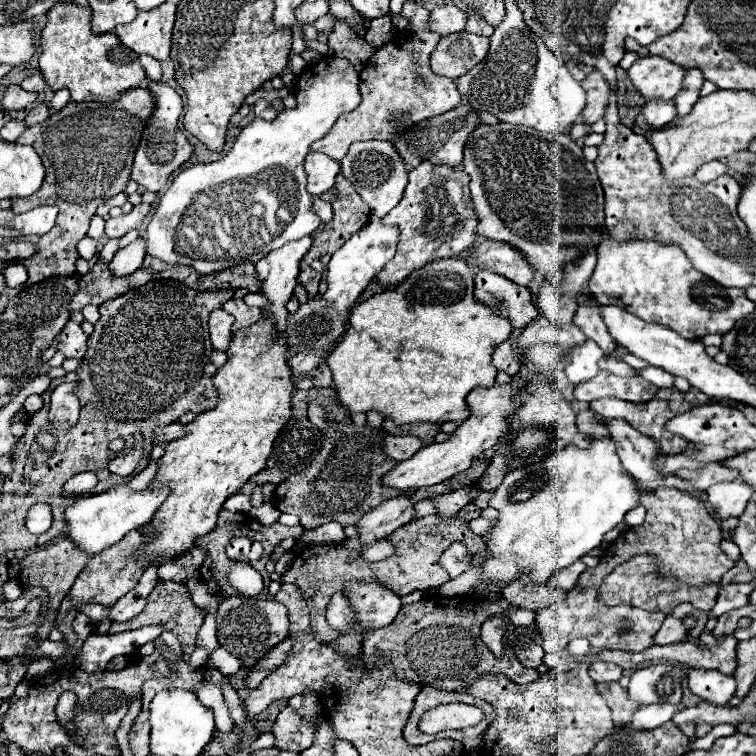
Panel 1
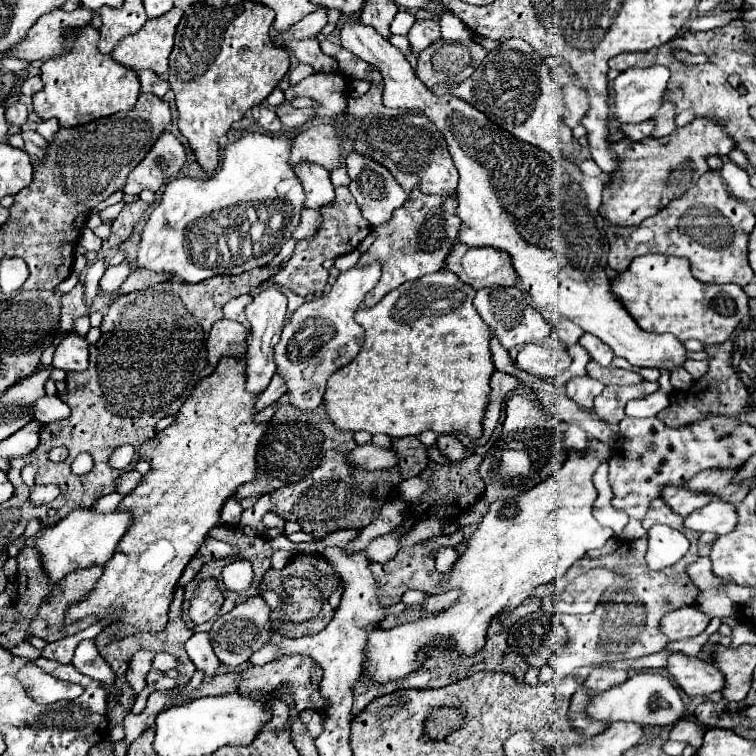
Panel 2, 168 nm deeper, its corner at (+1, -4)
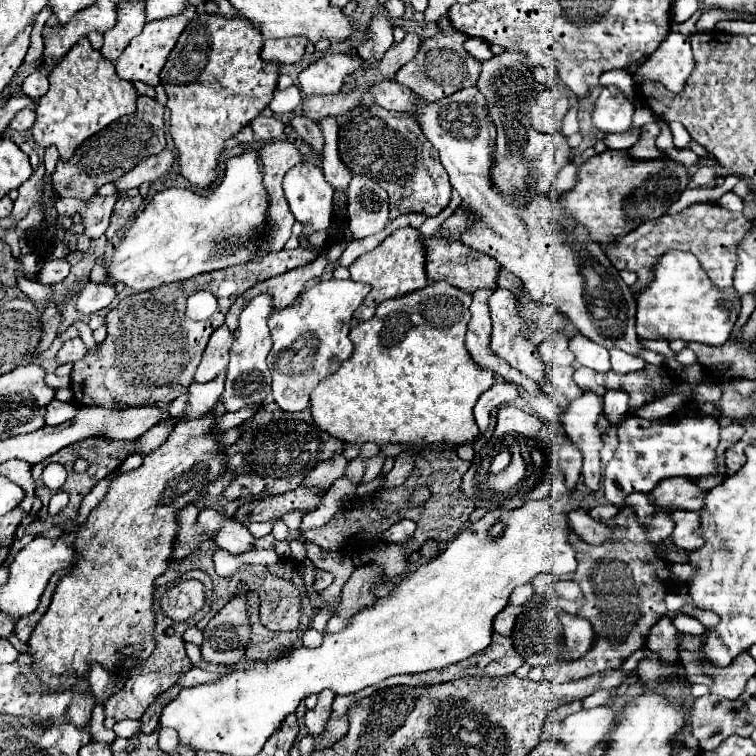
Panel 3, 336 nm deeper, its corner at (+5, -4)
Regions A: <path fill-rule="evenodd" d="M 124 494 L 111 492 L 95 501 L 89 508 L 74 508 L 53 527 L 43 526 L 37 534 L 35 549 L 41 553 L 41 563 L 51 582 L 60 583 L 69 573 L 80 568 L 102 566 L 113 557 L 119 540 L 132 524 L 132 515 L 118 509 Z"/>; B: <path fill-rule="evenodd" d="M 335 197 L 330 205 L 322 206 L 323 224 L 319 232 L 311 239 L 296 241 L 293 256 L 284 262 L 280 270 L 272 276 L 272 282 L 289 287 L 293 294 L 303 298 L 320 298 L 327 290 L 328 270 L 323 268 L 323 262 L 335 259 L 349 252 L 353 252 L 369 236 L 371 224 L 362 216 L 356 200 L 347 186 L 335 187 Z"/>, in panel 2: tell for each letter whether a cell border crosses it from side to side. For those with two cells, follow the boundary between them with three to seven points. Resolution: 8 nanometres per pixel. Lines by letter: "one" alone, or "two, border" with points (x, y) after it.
A: two, border (91, 507), (94, 507), (99, 512), (117, 509)
B: one

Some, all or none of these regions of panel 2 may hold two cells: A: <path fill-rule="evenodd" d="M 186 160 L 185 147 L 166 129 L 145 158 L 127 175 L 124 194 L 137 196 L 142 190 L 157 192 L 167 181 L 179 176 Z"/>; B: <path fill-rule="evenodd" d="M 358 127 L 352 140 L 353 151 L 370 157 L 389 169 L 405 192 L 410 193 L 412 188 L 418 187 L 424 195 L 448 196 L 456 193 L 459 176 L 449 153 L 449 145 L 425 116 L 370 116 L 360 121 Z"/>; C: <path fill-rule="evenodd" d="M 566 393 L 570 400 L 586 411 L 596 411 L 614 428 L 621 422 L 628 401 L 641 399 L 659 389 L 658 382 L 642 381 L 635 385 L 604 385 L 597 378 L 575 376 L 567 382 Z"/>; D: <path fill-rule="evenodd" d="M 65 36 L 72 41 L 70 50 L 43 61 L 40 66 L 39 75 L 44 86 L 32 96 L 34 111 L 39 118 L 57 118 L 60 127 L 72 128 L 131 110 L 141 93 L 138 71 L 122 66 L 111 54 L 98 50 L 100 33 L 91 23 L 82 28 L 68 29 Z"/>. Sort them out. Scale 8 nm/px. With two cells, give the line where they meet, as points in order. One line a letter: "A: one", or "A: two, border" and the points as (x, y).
A: one
B: one
C: two, border (606, 385), (592, 401), (594, 410)
D: one

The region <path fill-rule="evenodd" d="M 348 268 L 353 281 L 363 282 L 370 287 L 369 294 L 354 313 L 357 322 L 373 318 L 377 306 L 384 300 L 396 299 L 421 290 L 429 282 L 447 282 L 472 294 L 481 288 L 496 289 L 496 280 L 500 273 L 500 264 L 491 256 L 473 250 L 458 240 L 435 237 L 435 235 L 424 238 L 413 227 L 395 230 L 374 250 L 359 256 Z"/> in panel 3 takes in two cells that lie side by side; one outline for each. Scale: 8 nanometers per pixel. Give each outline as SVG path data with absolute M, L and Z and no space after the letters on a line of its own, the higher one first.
M402 227L387 236L374 250L359 256L348 266L350 278L353 281L363 282L370 287L369 294L354 313L357 322L373 318L377 306L384 300L396 299L427 286L429 282L425 253L425 246L419 231L413 227Z
M441 236L422 237L422 242L426 251L425 264L428 282L447 282L469 294L481 288L497 288L496 280L500 273L500 264L491 256L486 256L483 252L469 248L461 241L446 239Z

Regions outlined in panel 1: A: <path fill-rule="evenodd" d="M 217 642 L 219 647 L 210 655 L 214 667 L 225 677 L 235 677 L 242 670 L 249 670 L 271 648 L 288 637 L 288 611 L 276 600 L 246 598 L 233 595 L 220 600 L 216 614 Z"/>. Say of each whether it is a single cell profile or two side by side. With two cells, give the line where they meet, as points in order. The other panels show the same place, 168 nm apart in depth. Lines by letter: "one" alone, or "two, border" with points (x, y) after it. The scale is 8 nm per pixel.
A: two, border (219, 647), (223, 647), (236, 656), (242, 663), (243, 669)

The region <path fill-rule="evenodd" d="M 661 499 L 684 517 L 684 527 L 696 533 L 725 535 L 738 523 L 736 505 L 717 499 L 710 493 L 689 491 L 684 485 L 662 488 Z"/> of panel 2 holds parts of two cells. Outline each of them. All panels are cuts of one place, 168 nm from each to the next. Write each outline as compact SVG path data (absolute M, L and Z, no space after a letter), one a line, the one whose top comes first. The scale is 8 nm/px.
M668 485L668 487L662 488L660 497L667 506L682 517L689 516L691 512L709 504L709 501L716 498L710 493L689 491L684 485Z
M717 498L684 517L684 527L696 533L712 532L717 536L731 532L737 523L736 505Z

